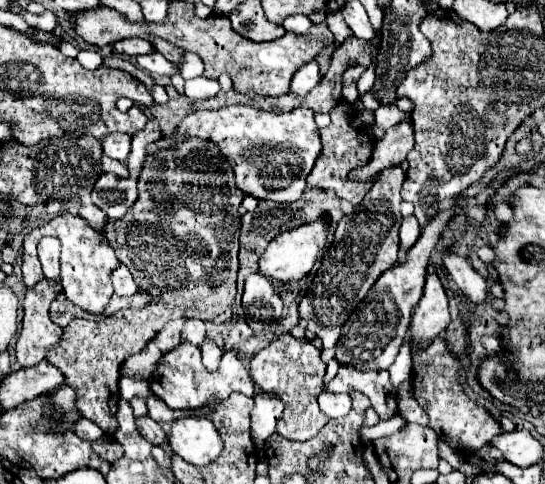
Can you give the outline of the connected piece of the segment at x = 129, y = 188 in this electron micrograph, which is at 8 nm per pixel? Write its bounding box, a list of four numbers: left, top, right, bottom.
[92,174,138,220]

